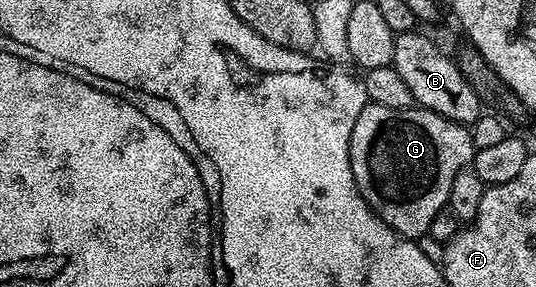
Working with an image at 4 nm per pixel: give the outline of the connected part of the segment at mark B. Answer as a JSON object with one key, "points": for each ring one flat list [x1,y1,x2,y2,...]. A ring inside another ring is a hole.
{"points":[[417,29,394,39,394,67,411,90,415,103,423,110,431,110,453,122,473,124,484,107,471,82,460,72,457,61,449,58,426,34]]}

